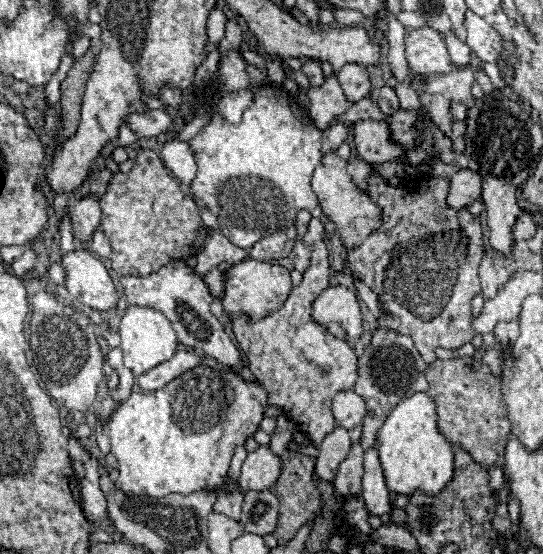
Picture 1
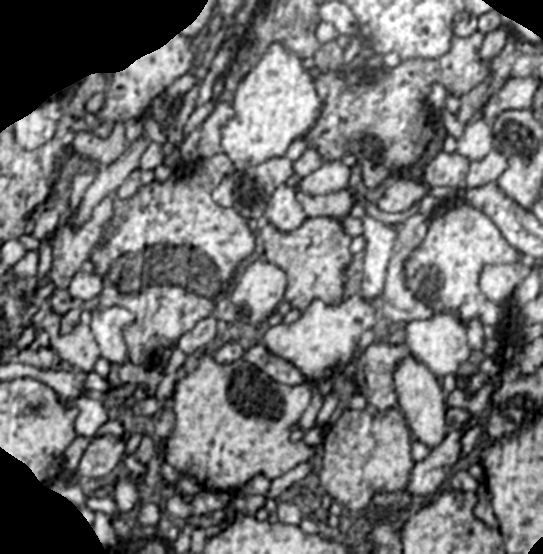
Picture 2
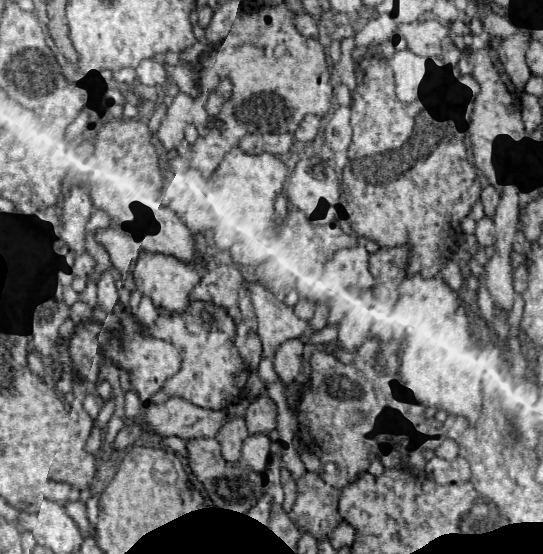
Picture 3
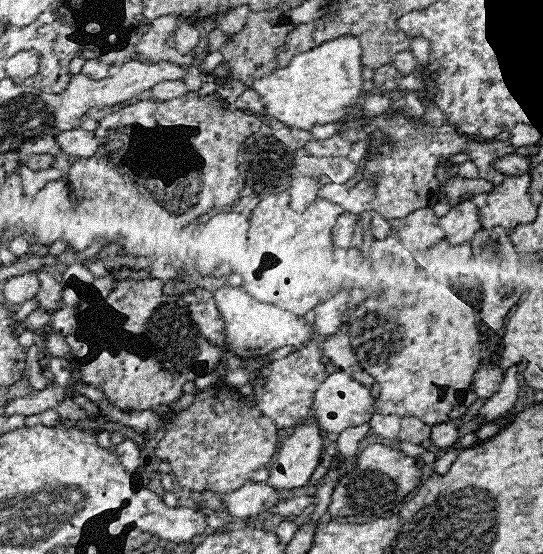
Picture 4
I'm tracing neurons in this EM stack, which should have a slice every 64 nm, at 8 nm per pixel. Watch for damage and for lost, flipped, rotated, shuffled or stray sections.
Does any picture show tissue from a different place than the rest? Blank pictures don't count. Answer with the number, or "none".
none

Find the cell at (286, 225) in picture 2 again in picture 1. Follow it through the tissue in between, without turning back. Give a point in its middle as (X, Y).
(349, 410)

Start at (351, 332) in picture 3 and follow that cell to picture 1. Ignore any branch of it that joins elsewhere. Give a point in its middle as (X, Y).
(333, 451)

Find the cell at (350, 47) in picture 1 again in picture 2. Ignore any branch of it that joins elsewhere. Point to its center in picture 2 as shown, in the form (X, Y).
(149, 513)

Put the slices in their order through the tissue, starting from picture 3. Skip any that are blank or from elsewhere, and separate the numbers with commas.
3, 2, 4, 1

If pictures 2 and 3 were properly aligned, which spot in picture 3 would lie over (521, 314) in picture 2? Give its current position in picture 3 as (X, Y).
(117, 351)

